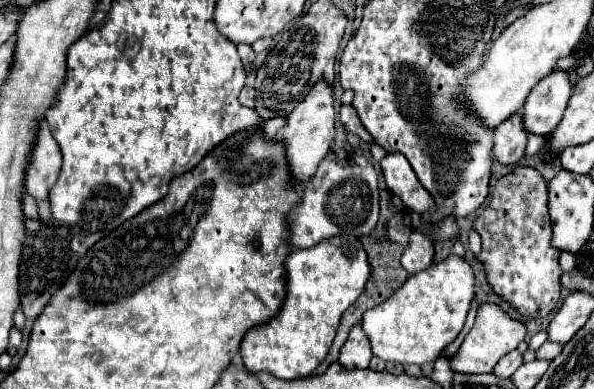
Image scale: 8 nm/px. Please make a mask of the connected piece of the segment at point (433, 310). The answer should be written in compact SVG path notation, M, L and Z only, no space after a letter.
M449 255L447 259L433 263L429 269L411 275L387 301L369 309L361 327L375 357L401 365L423 365L427 361L435 361L461 333L473 297L475 275L471 265L459 255Z

